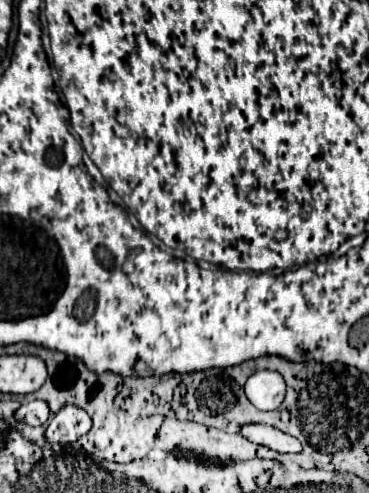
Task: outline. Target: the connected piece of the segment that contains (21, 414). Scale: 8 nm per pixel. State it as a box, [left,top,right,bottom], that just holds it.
[16,400,48,426]

